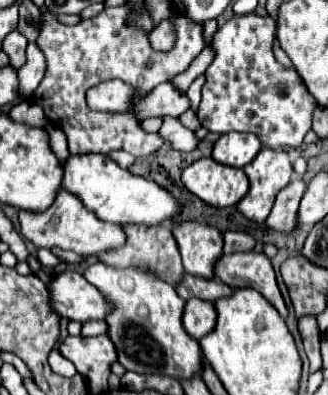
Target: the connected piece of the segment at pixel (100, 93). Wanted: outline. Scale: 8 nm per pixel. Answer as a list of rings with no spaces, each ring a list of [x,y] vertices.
[[[110,79],[110,81],[104,81],[96,87],[90,87],[88,93],[86,93],[86,103],[94,111],[132,113],[138,121],[144,121],[148,117],[178,117],[180,113],[184,113],[188,109],[188,97],[178,93],[172,87],[172,83],[160,83],[158,87],[154,87],[146,95],[142,95],[142,93],[138,93],[138,89],[134,89],[132,85],[128,85],[120,79]]]

